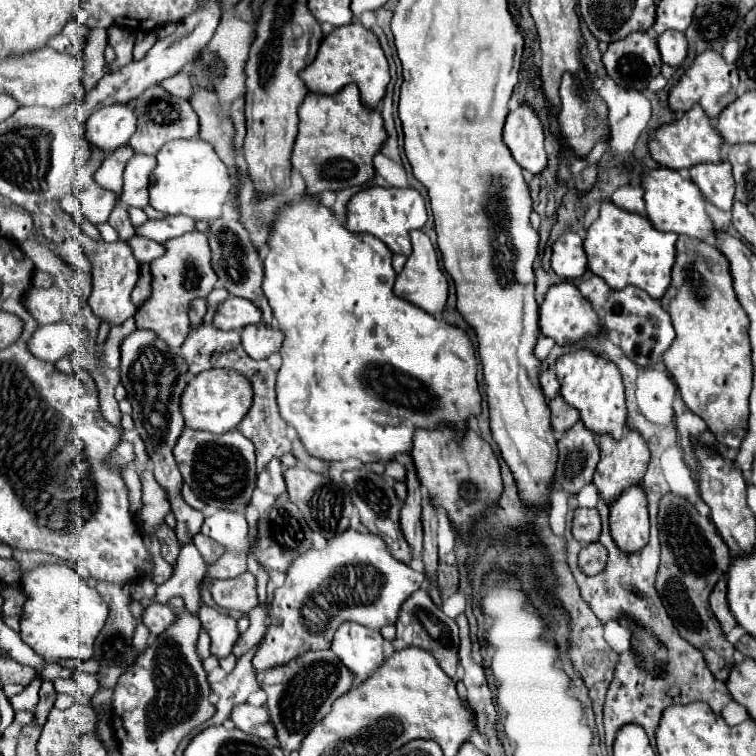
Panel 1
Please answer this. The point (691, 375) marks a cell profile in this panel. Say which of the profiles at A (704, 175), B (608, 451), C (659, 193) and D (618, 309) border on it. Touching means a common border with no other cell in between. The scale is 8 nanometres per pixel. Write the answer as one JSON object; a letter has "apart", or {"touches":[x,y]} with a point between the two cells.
{"A":"apart","B":"apart","C":{"touches":[695,238]},"D":{"touches":[672,326]}}

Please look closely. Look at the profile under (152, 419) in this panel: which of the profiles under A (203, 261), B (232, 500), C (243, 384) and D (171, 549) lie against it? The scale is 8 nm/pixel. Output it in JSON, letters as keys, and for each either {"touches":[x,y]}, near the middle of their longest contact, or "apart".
{"A":{"touches":[159,337]},"B":{"touches":[174,457]},"C":{"touches":[180,402]},"D":{"touches":[176,537]}}

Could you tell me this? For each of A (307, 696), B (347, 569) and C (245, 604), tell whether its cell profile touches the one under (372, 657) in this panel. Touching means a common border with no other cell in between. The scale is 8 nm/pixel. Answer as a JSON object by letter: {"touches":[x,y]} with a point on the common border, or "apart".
{"A":{"touches":[343,665]},"B":{"touches":[352,621]},"C":"apart"}

